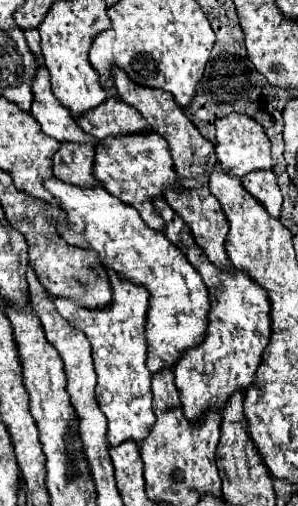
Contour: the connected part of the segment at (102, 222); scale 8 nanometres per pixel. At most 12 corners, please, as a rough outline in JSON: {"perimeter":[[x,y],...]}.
{"perimeter":[[60,142],[56,230],[150,290],[148,368],[204,340],[208,288],[160,230]]}

